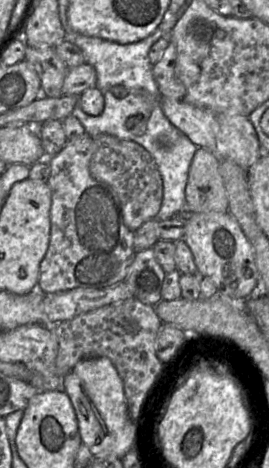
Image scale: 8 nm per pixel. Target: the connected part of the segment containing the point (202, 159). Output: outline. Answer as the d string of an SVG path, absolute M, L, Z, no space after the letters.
M198 147L192 159L185 200L192 213L228 211L228 199L219 172L219 161L205 148Z

